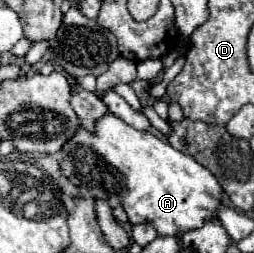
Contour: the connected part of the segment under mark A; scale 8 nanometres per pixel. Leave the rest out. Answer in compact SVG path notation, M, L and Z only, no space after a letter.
M105 114L105 118L97 122L95 134L89 134L81 128L61 148L61 170L75 186L85 186L93 198L105 198L111 204L111 208L121 204L133 226L145 222L153 224L153 228L161 236L179 236L189 230L201 228L203 222L207 222L209 218L217 218L217 210L223 204L221 184L195 158L175 150L173 146L149 132L139 132L131 128L113 114Z

